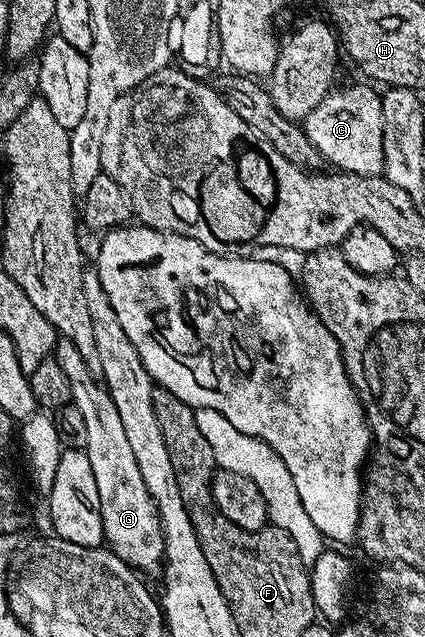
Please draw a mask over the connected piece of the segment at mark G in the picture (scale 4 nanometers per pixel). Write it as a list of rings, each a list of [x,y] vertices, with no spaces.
[[[60,340],[53,350],[53,359],[61,371],[65,371],[71,388],[71,400],[85,419],[85,451],[93,466],[93,479],[97,479],[97,491],[101,495],[101,519],[106,544],[112,553],[140,574],[158,574],[164,562],[163,525],[159,522],[159,512],[141,479],[137,461],[133,459],[125,427],[121,427],[121,415],[117,415],[113,399],[93,376],[85,359],[81,359],[81,351],[77,351],[71,341]]]

